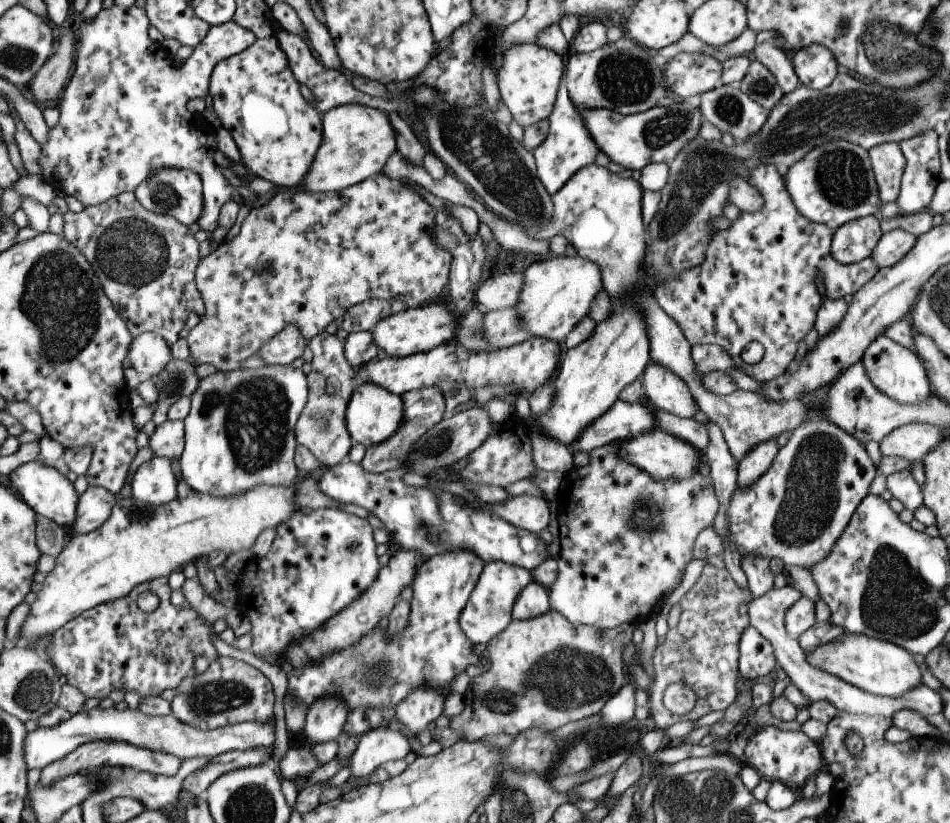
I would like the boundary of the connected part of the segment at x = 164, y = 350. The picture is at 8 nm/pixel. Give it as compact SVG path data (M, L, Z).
M146 332L134 337L129 345L128 360L136 373L154 377L173 358L171 348L157 333Z

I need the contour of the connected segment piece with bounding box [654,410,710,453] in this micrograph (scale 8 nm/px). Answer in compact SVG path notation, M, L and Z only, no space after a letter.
M662 410L654 414L659 429L689 443L696 451L703 453L709 446L709 433L704 423L698 423L694 418L680 419Z

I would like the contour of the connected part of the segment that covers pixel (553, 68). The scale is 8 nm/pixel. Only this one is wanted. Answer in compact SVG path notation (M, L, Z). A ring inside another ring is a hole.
M537 42L517 45L504 52L504 63L497 71L501 100L510 111L512 119L522 129L538 125L550 117L565 74L566 58L549 49L541 48Z

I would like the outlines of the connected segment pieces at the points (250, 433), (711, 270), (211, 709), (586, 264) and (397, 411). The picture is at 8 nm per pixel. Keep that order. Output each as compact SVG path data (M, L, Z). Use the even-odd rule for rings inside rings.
M265 365L256 369L240 368L226 373L218 371L202 379L198 384L198 389L191 397L189 416L183 421L185 425L185 448L179 461L182 465L182 477L187 486L196 493L209 495L210 497L221 497L222 499L242 497L251 489L261 485L282 486L283 488L294 487L302 478L295 464L295 449L298 446L295 440L295 425L306 405L308 396L307 376L302 369L294 368L291 365Z
M770 163L756 164L756 166L749 172L747 182L750 187L753 187L763 197L762 209L752 213L740 211L737 218L732 220L732 226L730 226L728 230L718 230L711 236L708 247L706 248L704 263L683 271L677 277L666 277L665 279L662 279L657 285L653 286L653 296L658 302L658 305L662 308L662 311L670 319L673 319L676 322L676 325L680 330L682 330L684 337L688 340L688 343L691 346L710 344L720 346L730 356L730 359L733 361L736 368L742 370L746 375L749 375L756 381L764 384L782 377L782 374L787 372L789 365L794 361L795 355L798 353L800 342L804 341L808 332L810 332L812 328L815 328L818 312L825 300L844 299L844 296L848 294L853 294L855 296L866 284L868 284L868 282L870 282L870 280L872 280L872 278L874 278L874 276L876 276L879 268L876 267L876 264L870 257L862 260L861 262L850 265L844 265L837 262L831 256L833 231L826 226L826 224L811 222L808 218L805 218L798 213L798 210L794 207L794 204L786 191L783 176L775 165L771 165ZM817 273L822 273L825 277L825 295L820 294L816 289L814 280ZM752 341L762 344L765 351L764 358L762 358L758 364L754 365L744 363L741 356L745 346Z
M219 657L210 663L206 672L187 677L176 690L178 695L170 703L172 715L195 728L213 730L241 723L265 724L275 720L275 696L270 680L242 660Z
M577 255L574 258L565 256L549 256L532 264L523 273L524 287L522 288L517 309L518 318L522 325L535 337L545 337L561 344L568 334L590 313L591 305L603 290L602 272L598 264Z
M360 382L350 398L345 418L352 445L360 444L366 448L372 447L398 433L405 420L403 401L400 395L389 392L380 386Z

